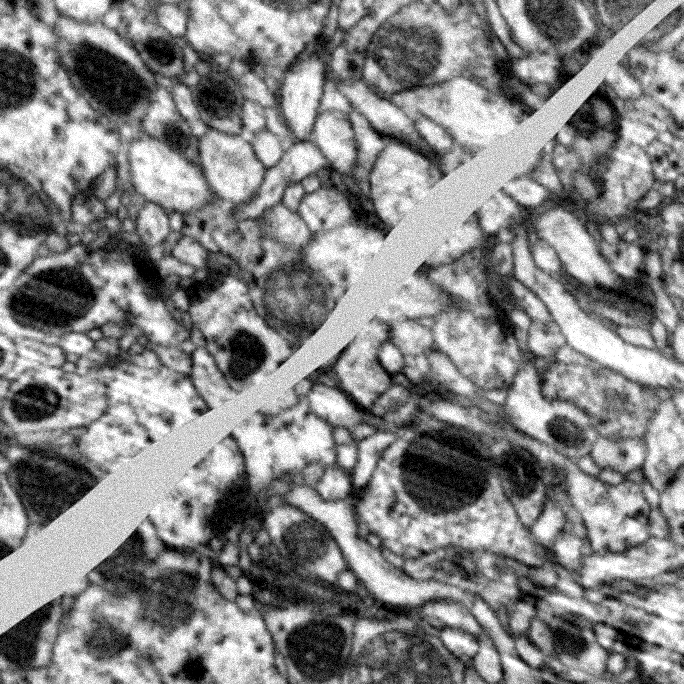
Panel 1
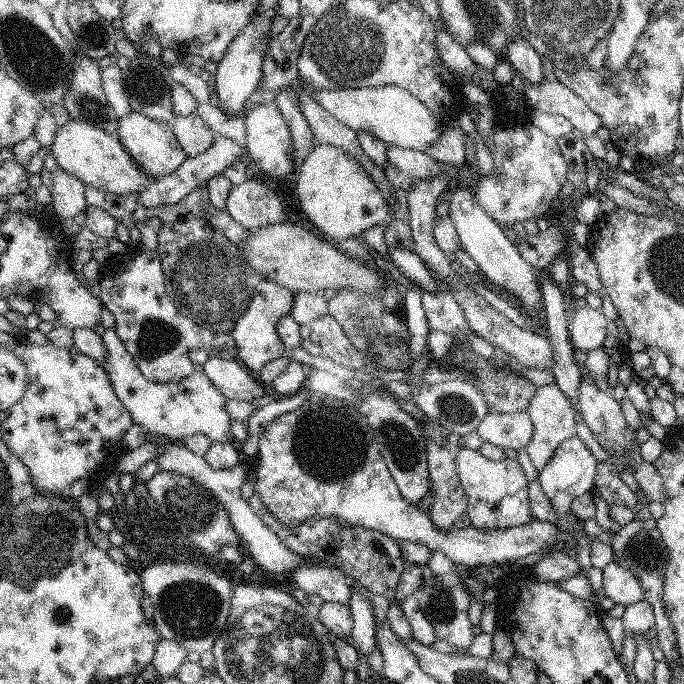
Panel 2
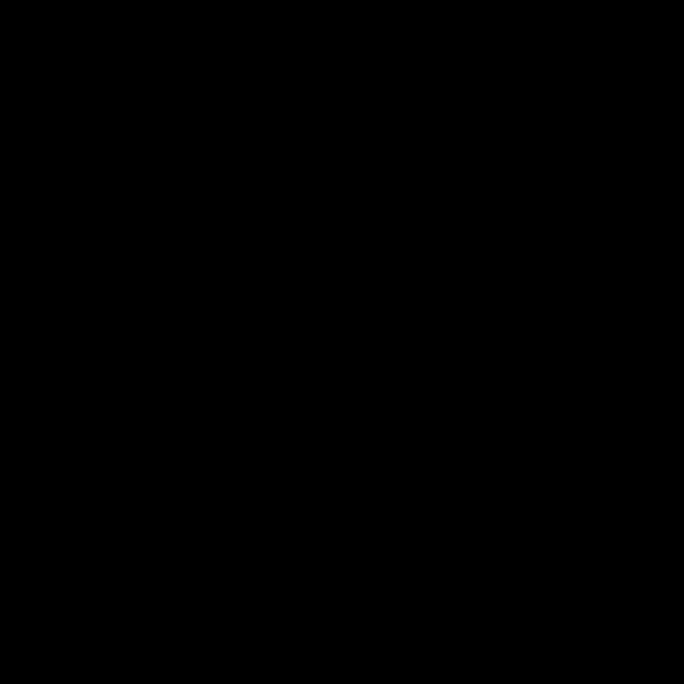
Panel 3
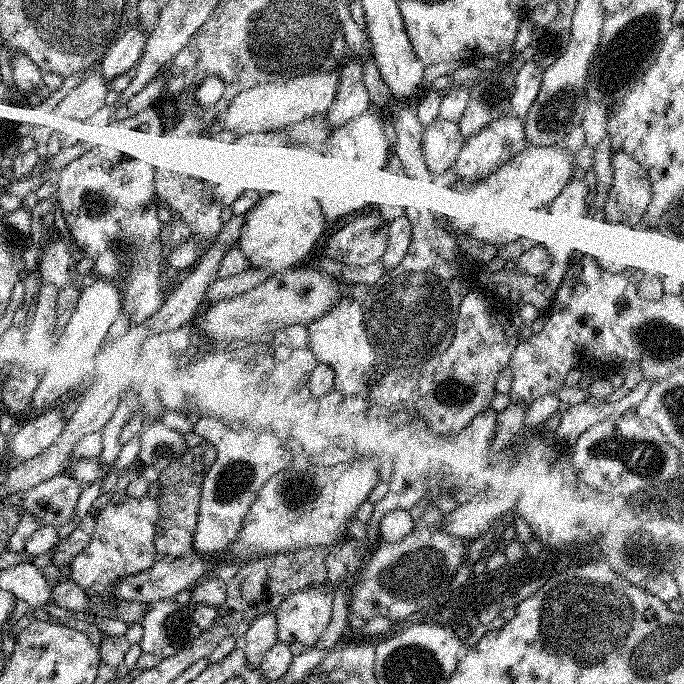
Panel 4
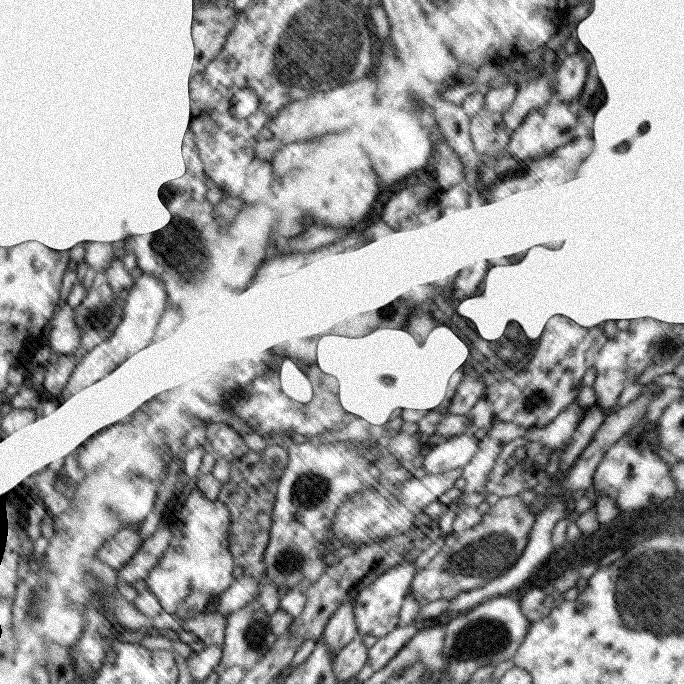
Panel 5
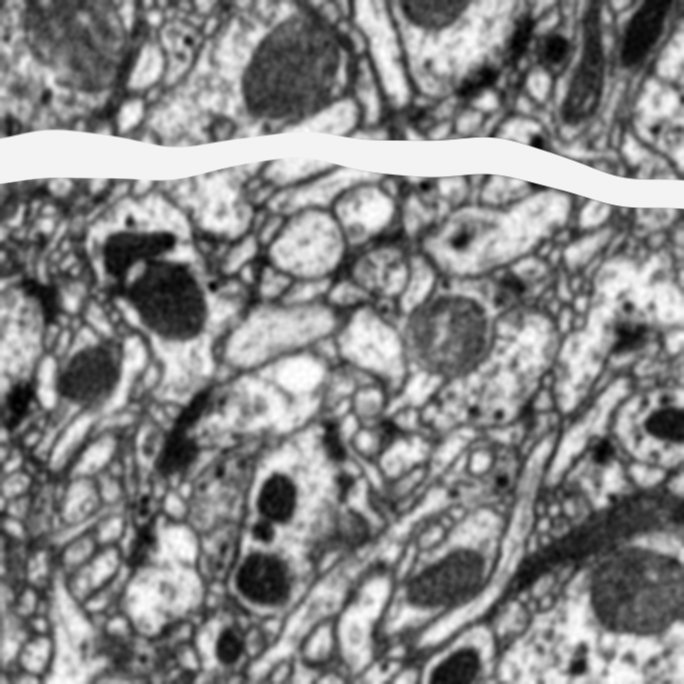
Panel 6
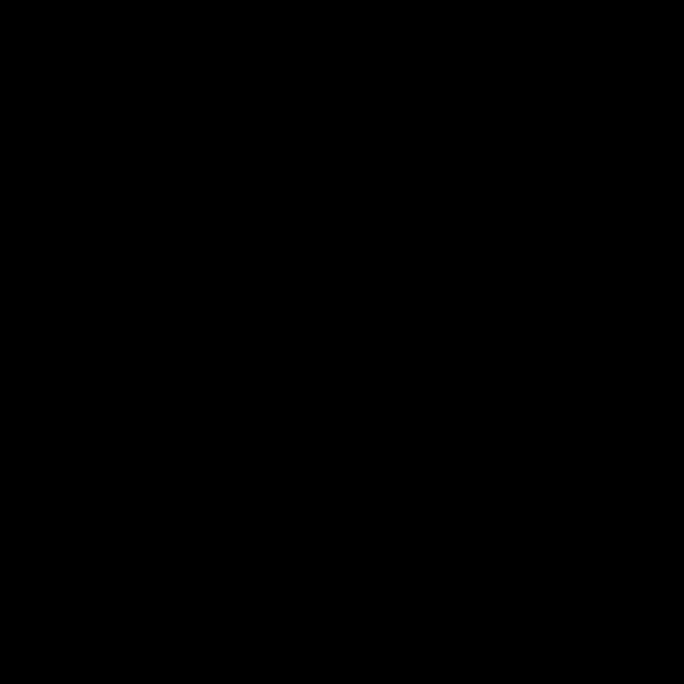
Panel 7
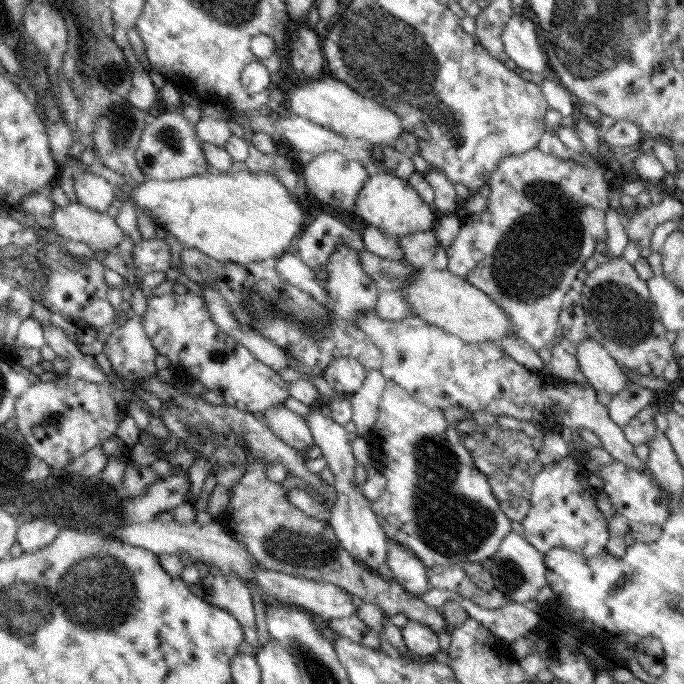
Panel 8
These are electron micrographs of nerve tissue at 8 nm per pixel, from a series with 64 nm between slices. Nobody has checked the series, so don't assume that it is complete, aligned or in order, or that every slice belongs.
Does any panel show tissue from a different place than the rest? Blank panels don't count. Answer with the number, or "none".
none

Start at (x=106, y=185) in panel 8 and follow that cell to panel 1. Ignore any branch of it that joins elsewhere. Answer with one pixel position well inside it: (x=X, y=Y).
(x=152, y=226)

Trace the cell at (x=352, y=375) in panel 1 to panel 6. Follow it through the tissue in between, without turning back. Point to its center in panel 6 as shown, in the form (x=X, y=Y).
(x=368, y=344)

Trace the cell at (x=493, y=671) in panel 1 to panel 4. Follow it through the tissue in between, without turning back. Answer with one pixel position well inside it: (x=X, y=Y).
(x=262, y=636)

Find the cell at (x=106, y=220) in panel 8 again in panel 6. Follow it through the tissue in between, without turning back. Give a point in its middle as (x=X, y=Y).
(x=575, y=257)

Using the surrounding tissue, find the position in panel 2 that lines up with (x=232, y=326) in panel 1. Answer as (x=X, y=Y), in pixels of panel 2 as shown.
(x=143, y=305)

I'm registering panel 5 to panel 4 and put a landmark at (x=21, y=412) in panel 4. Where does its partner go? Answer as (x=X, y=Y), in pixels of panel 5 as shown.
(x=62, y=391)

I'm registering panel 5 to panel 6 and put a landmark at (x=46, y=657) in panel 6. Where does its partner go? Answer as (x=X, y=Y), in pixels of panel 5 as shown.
(x=72, y=623)

